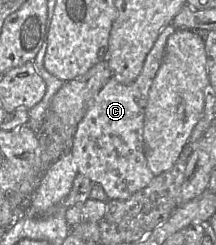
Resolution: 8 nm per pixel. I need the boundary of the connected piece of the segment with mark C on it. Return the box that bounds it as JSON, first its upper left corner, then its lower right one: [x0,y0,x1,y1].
[71,24,176,200]

